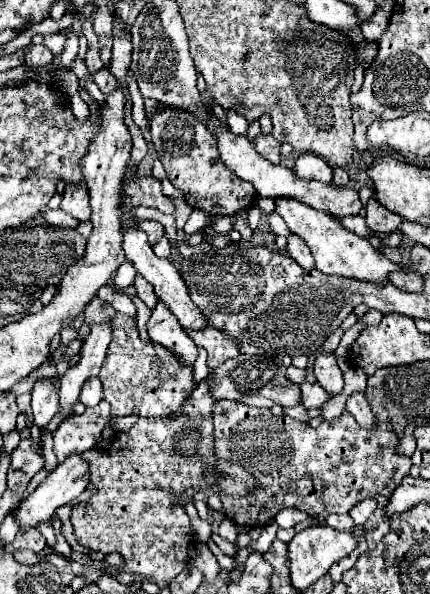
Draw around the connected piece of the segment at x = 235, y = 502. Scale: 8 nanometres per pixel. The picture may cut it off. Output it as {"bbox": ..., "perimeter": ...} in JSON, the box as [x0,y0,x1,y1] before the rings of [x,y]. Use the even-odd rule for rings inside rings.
{"bbox":[212,401,412,529],"perimeter":[[[216,401],[212,409],[212,419],[214,419],[216,459],[236,461],[246,469],[252,469],[252,473],[260,477],[260,489],[256,489],[252,497],[220,495],[224,515],[230,521],[234,521],[234,525],[250,529],[268,525],[286,507],[300,509],[310,517],[328,517],[330,513],[348,513],[356,503],[364,501],[364,497],[376,493],[390,497],[412,467],[410,457],[398,455],[396,447],[400,439],[390,423],[378,423],[376,429],[364,429],[356,423],[356,419],[350,413],[344,413],[334,421],[324,421],[318,429],[312,429],[308,423],[290,417],[276,417],[272,415],[270,409],[256,409],[240,405],[236,401]]]}

